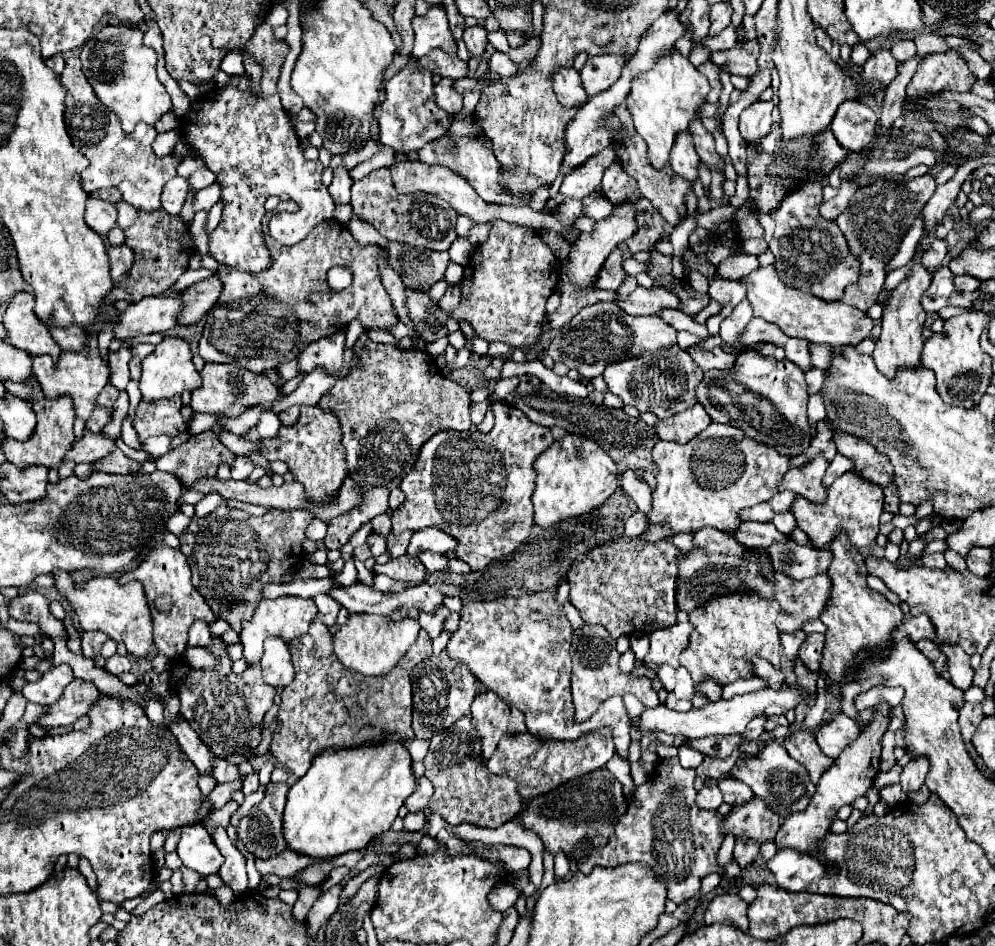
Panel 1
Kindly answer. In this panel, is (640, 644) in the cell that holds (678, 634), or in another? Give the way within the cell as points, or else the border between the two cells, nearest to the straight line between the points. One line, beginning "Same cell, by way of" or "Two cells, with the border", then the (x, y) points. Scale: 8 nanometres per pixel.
Two cells, with the border (649, 635), (651, 644), (650, 650)

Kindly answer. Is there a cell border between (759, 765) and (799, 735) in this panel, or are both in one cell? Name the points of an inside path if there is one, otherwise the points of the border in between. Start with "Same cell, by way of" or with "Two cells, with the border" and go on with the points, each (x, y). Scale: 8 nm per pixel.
Two cells, with the border (782, 742), (784, 748), (788, 751), (788, 754), (794, 760), (796, 760), (796, 762), (799, 762), (809, 772), (810, 780), (815, 785)

